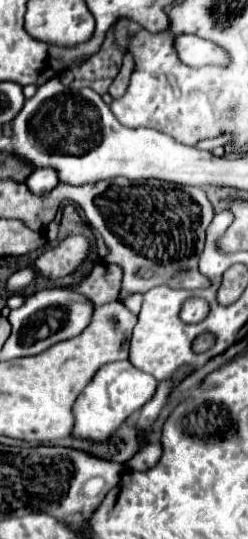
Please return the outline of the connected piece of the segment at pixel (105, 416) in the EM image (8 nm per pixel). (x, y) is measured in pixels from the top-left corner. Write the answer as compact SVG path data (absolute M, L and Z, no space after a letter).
M115 361L115 363L103 365L95 373L93 381L83 389L81 397L77 399L73 435L83 439L107 441L131 413L141 409L155 395L157 385L159 385L157 379L139 371L129 361Z

